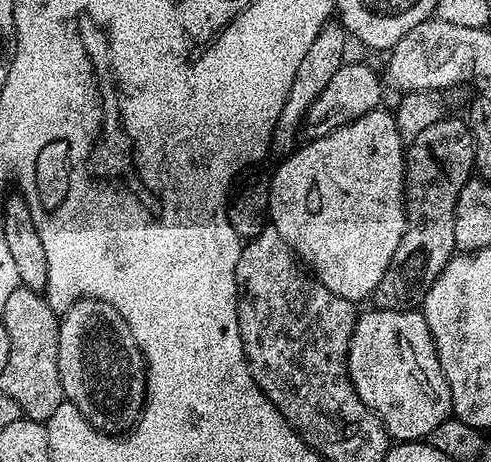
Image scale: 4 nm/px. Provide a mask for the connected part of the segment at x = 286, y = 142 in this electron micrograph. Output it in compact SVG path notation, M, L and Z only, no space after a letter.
M329 19L323 24L317 37L313 40L309 51L301 58L301 63L297 66L296 77L289 88L289 94L286 96L285 104L282 106L281 114L275 123L275 129L272 132L272 149L282 154L290 153L296 145L303 119L307 115L309 106L316 100L317 95L325 90L325 86L329 84L329 79L333 78L343 64L343 52L345 50L345 38L347 39L346 29L340 21Z

